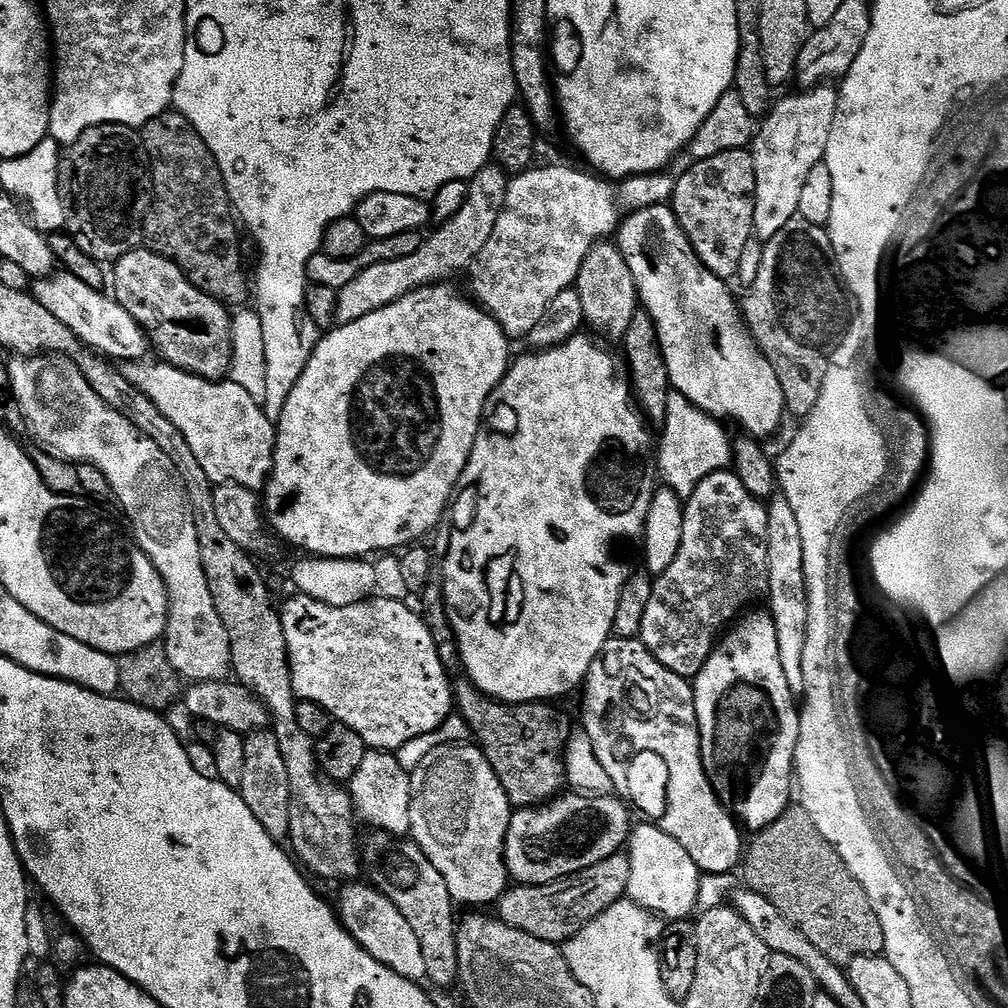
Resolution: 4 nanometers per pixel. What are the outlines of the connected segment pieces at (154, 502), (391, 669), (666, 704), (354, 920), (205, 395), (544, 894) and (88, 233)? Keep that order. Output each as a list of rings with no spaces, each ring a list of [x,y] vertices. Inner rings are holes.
[[[41,354],[31,358],[12,358],[7,361],[8,382],[15,407],[20,407],[20,416],[24,419],[24,424],[28,427],[30,435],[36,439],[36,448],[41,452],[50,454],[59,460],[69,462],[79,462],[81,464],[93,464],[98,466],[98,470],[102,470],[102,474],[106,474],[106,478],[112,487],[112,494],[115,503],[120,503],[124,507],[124,512],[128,515],[128,520],[132,523],[132,528],[136,531],[134,543],[150,558],[150,562],[158,570],[158,574],[163,578],[164,585],[168,591],[168,625],[162,637],[162,647],[166,650],[166,658],[170,658],[170,666],[174,666],[174,670],[181,678],[188,682],[195,681],[227,681],[232,672],[232,643],[230,642],[230,634],[226,630],[226,626],[222,622],[222,618],[218,614],[218,609],[214,606],[214,594],[210,594],[210,586],[206,582],[206,570],[202,570],[202,554],[198,550],[198,526],[194,526],[194,510],[190,506],[190,498],[186,494],[186,486],[182,486],[182,478],[178,478],[178,470],[174,470],[174,462],[170,462],[170,458],[163,450],[158,447],[158,442],[154,442],[150,438],[146,438],[136,427],[124,417],[123,412],[114,410],[110,406],[106,406],[106,402],[102,402],[102,398],[98,398],[98,394],[94,394],[94,386],[90,386],[90,382],[86,382],[86,378],[82,374],[82,370],[76,365],[75,360],[71,356],[63,354]]]
[[[292,594],[292,597],[285,602],[284,608],[282,604],[279,609],[282,630],[286,634],[288,667],[292,670],[292,691],[296,693],[300,700],[309,700],[325,708],[331,714],[333,721],[344,724],[350,730],[354,730],[358,734],[358,738],[362,738],[365,746],[372,750],[395,753],[397,748],[401,748],[406,742],[410,742],[410,738],[418,738],[422,734],[430,734],[434,730],[438,730],[442,726],[442,722],[446,722],[446,718],[453,715],[454,712],[453,681],[451,679],[448,680],[448,676],[450,676],[449,669],[444,668],[438,658],[438,650],[434,646],[434,638],[430,638],[430,630],[426,630],[424,617],[420,615],[419,611],[412,609],[411,612],[407,608],[408,606],[402,600],[373,598],[358,602],[354,606],[335,608],[334,606],[326,606],[326,602],[318,602],[309,596]]]
[[[637,638],[634,640],[618,640],[609,639],[604,645],[598,658],[594,658],[594,662],[588,671],[588,679],[582,685],[582,693],[584,692],[584,724],[582,731],[590,738],[590,746],[594,746],[594,754],[598,754],[598,762],[602,762],[606,774],[610,774],[610,782],[613,789],[633,809],[636,808],[641,812],[643,819],[649,824],[654,824],[662,831],[665,831],[670,837],[674,838],[692,857],[697,864],[701,873],[711,874],[713,876],[723,876],[731,873],[732,867],[741,863],[742,857],[746,852],[746,836],[742,831],[741,825],[735,819],[730,818],[730,813],[720,800],[716,797],[716,792],[710,786],[710,782],[704,773],[702,766],[702,758],[700,757],[700,731],[698,730],[698,718],[696,717],[696,693],[693,685],[689,683],[685,677],[674,674],[666,666],[662,666],[662,662],[658,662],[650,654],[650,650],[645,646],[644,641]]]
[[[348,882],[341,887],[344,889],[340,892],[338,915],[342,927],[355,938],[358,946],[362,946],[362,950],[366,950],[366,954],[370,954],[370,958],[382,962],[382,966],[394,970],[394,974],[402,974],[402,978],[417,982],[423,981],[426,977],[426,961],[422,959],[422,946],[418,946],[418,938],[414,935],[414,929],[406,923],[406,918],[402,918],[398,906],[394,906],[394,902],[390,902],[390,898],[386,893],[380,891],[371,883],[360,883]]]
[[[125,363],[122,368],[125,378],[182,430],[182,438],[194,450],[194,458],[206,470],[206,478],[214,486],[237,484],[253,490],[263,489],[272,474],[276,425],[261,404],[254,402],[231,378],[207,380],[183,372],[173,364],[148,363]]]
[[[617,854],[590,866],[586,870],[575,872],[573,876],[555,880],[549,884],[512,886],[498,901],[498,909],[500,908],[498,919],[514,930],[522,930],[534,938],[542,938],[542,942],[562,946],[567,940],[574,938],[574,934],[578,934],[578,930],[582,930],[582,926],[586,926],[586,922],[594,922],[594,918],[598,918],[598,914],[602,914],[602,910],[606,910],[618,901],[625,899],[629,879],[630,862],[628,856]]]
[[[99,124],[86,130],[63,149],[56,183],[64,207],[67,235],[84,251],[101,262],[115,262],[144,242],[144,219],[152,207],[152,173],[137,129],[121,124]]]

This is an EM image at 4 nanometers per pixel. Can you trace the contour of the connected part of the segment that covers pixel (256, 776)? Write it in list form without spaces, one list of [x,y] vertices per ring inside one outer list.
[[[271,731],[250,732],[244,736],[246,766],[242,773],[240,797],[250,806],[250,814],[262,822],[262,830],[277,842],[288,840],[290,830],[290,778],[286,778],[286,762],[275,735]]]

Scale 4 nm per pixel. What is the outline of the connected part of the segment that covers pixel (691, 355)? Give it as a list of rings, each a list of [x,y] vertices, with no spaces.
[[[655,204],[654,206],[646,206],[637,212],[629,212],[620,221],[620,227],[614,233],[614,243],[620,249],[622,258],[626,258],[626,266],[630,266],[630,274],[634,274],[634,286],[636,292],[640,296],[640,303],[643,311],[654,322],[656,333],[658,334],[658,342],[662,346],[662,354],[666,358],[666,370],[668,371],[669,385],[675,391],[680,392],[690,402],[694,402],[694,406],[698,406],[706,414],[717,418],[725,418],[729,416],[736,424],[741,424],[743,431],[753,438],[765,438],[764,436],[772,436],[780,428],[780,423],[786,420],[786,409],[784,399],[782,398],[782,382],[778,382],[778,374],[774,374],[774,366],[770,366],[768,359],[762,354],[762,350],[756,345],[756,339],[748,331],[743,319],[741,309],[738,307],[738,300],[732,297],[732,292],[728,289],[729,285],[723,280],[719,280],[710,269],[705,268],[704,263],[696,256],[696,252],[692,248],[688,236],[682,230],[682,226],[678,222],[678,218],[672,213],[668,204]]]

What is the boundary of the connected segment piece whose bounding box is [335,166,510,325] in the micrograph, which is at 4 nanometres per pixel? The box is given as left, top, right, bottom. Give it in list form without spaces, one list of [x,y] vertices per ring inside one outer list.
[[[499,166],[483,168],[467,181],[468,193],[464,204],[448,220],[439,225],[440,228],[431,237],[425,239],[414,254],[406,258],[398,258],[394,262],[378,262],[378,266],[370,266],[370,270],[362,270],[358,278],[346,282],[346,286],[338,289],[336,294],[336,324],[358,322],[358,318],[366,318],[366,314],[374,314],[402,298],[406,294],[426,288],[429,284],[451,281],[455,272],[471,269],[472,264],[482,254],[482,246],[490,238],[494,225],[498,223],[498,214],[503,210],[508,193],[509,173]]]

